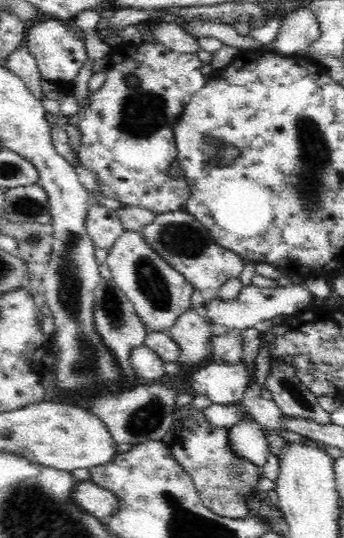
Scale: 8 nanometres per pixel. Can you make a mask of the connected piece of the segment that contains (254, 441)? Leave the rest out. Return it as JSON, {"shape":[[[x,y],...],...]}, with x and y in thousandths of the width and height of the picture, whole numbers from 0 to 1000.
{"shape":[[[689,784],[663,796],[666,825],[683,846],[721,853],[747,866],[765,866],[782,849],[779,810],[741,784]]]}

